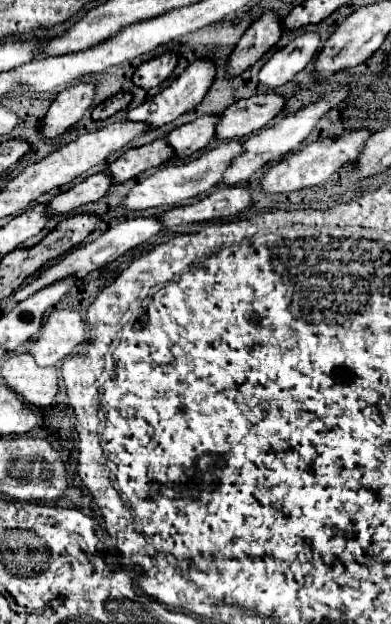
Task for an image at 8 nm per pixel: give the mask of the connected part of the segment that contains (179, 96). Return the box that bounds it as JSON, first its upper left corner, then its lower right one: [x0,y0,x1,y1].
[126,58,218,128]

